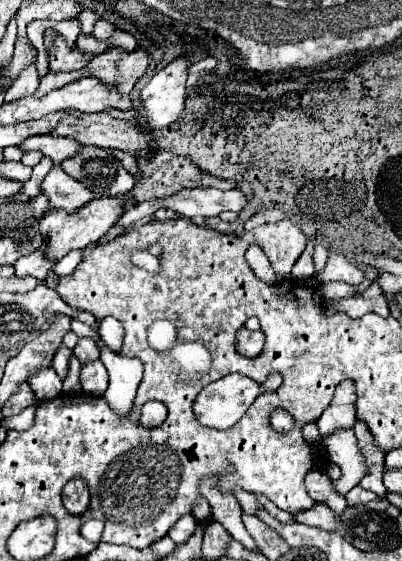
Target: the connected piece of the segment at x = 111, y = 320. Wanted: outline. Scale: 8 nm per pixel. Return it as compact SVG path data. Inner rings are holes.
M111 316L104 318L100 321L98 332L110 351L116 351L116 353L120 351L120 349L116 349L116 345L120 345L124 339L124 329L122 329L120 321Z

